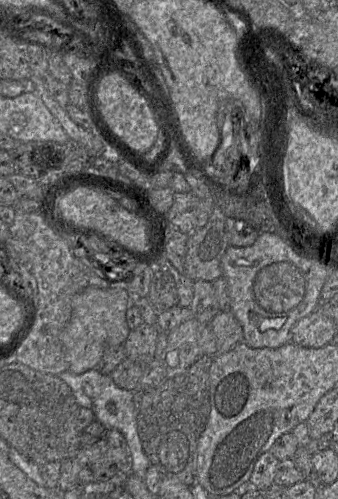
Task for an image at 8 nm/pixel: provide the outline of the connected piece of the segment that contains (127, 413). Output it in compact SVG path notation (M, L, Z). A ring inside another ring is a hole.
M96 368L81 374L65 371L56 376L70 387L79 407L90 409L94 413L95 420L105 425L108 429L117 429L122 433L132 458L131 471L138 477L144 478L146 471L151 464L143 451L138 436L137 408L133 403L133 391L118 387L110 375L102 374Z

